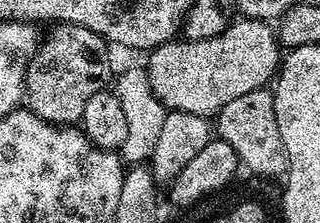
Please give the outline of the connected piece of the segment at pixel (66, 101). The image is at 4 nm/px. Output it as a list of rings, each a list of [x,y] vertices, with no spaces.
[[[59,24],[52,30],[55,31],[48,38],[46,35],[45,40],[40,41],[31,63],[27,65],[25,102],[34,114],[41,116],[41,120],[52,122],[55,126],[73,126],[82,123],[86,102],[93,96],[97,96],[97,92],[108,89],[112,81],[111,62],[107,59],[109,43],[97,32],[84,26]]]

